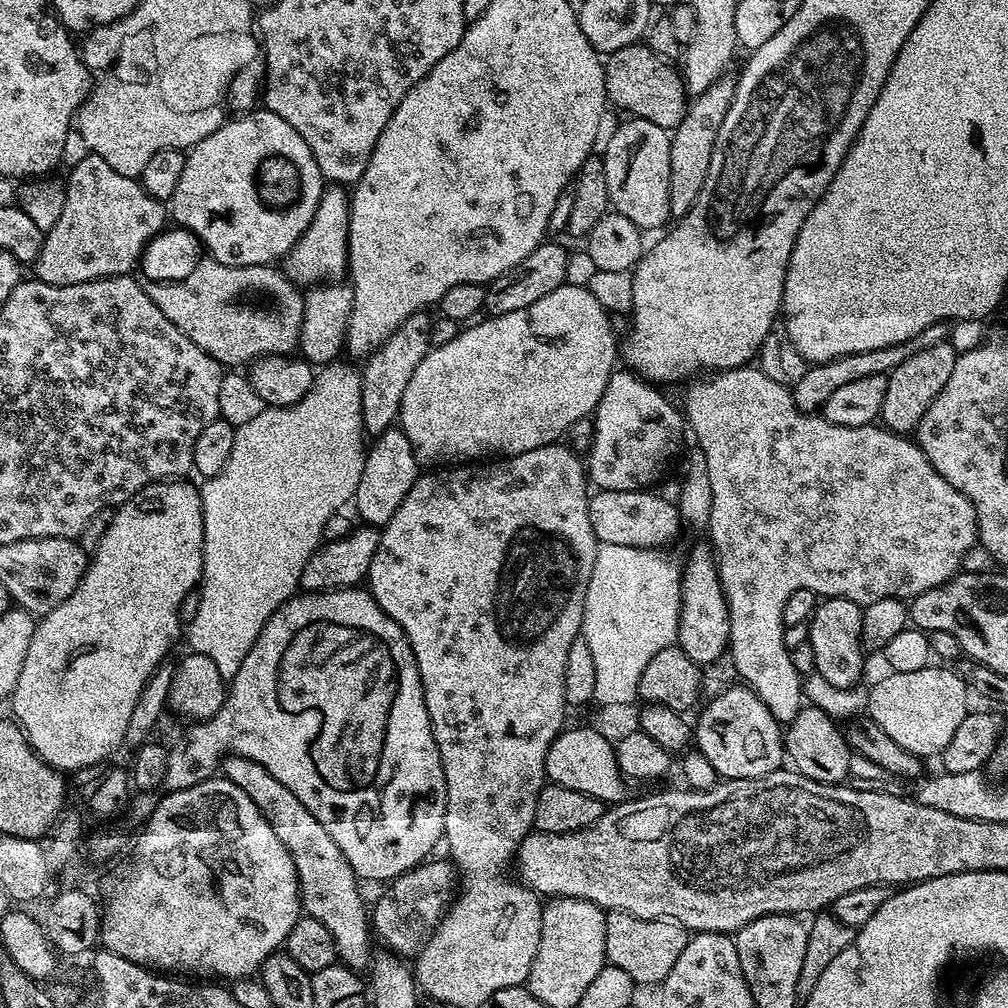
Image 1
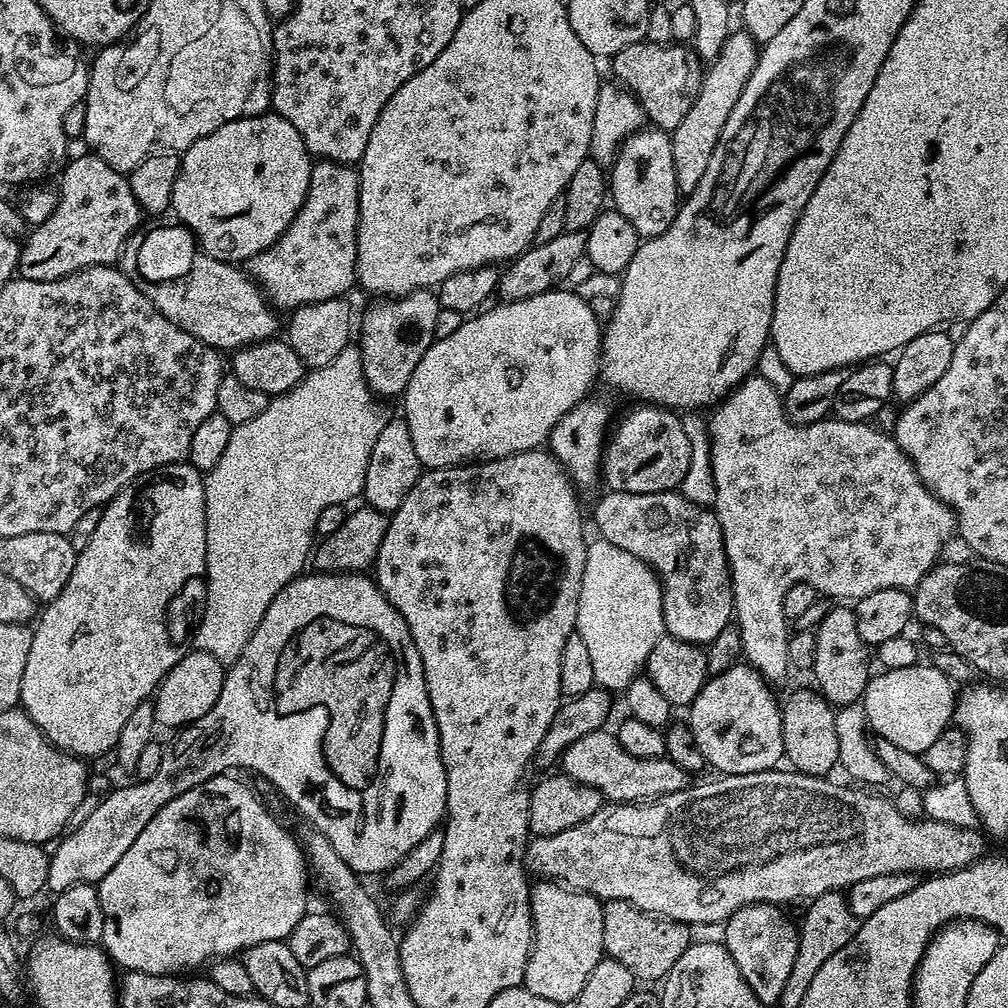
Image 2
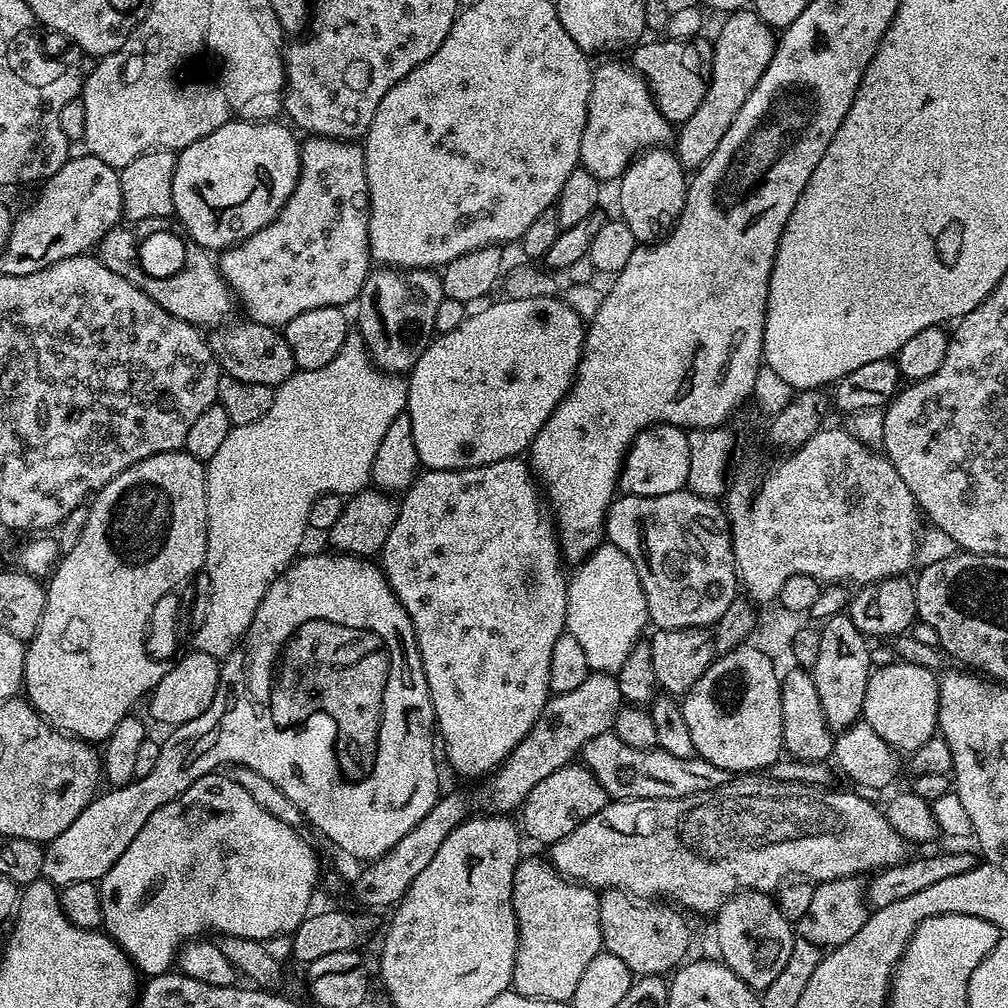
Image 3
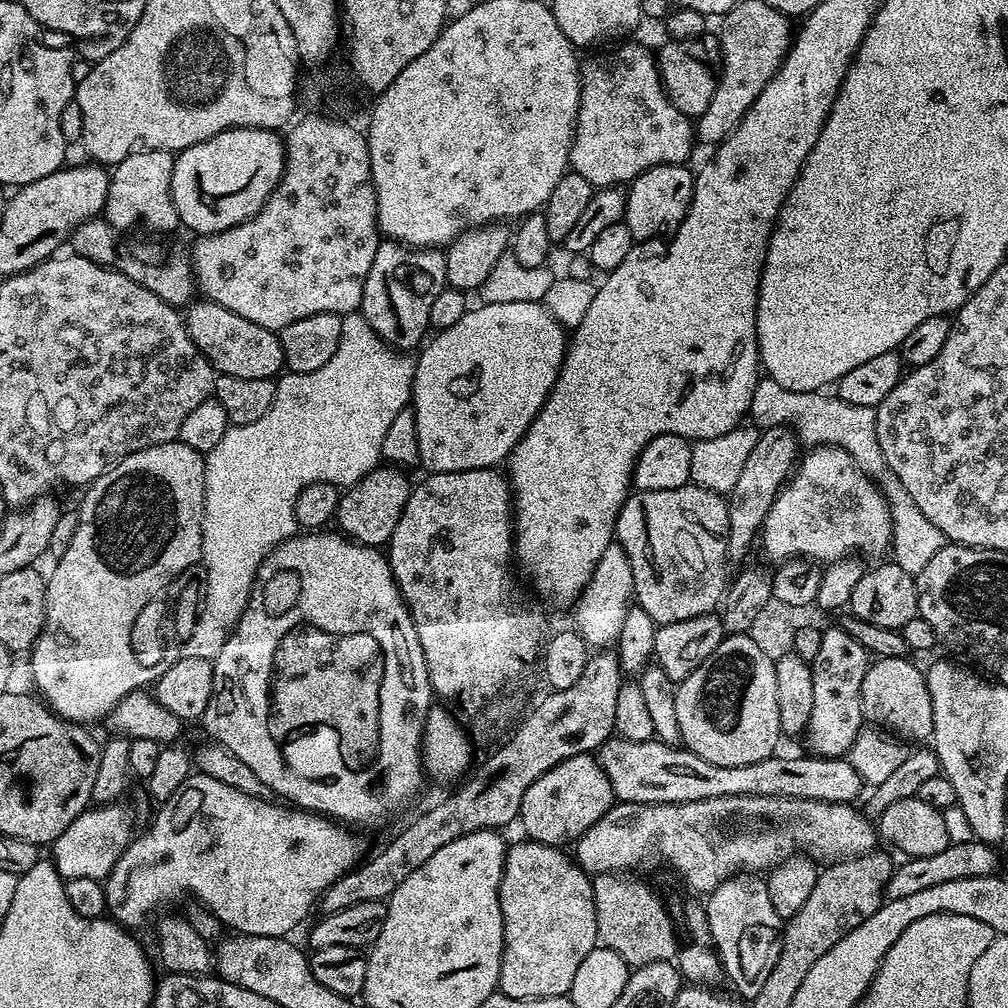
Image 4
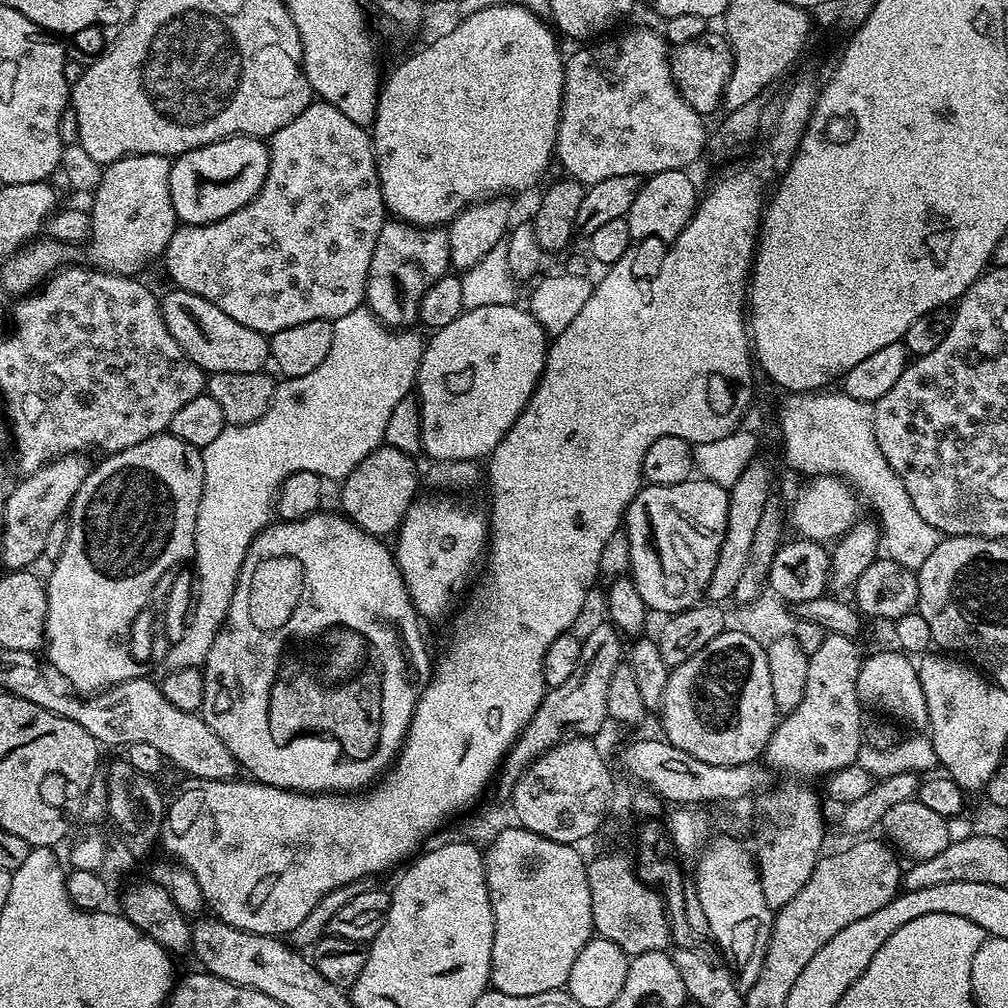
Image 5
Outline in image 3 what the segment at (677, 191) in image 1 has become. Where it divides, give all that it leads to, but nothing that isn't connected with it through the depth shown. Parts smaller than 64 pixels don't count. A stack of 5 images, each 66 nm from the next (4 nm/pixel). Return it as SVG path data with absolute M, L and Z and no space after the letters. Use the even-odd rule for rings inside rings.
M756 11L729 12L723 20L724 25L721 26L720 33L712 40L712 77L708 80L706 94L698 110L694 110L694 114L690 114L690 118L686 118L686 122L679 125L674 136L674 151L685 170L701 168L710 158L710 154L714 154L714 149L718 146L718 142L722 142L726 130L730 130L730 122L734 122L738 110L742 110L746 98L750 98L750 90L754 90L754 86L758 86L758 78L766 74L766 66L770 66L770 58L774 58L777 33L769 28L766 22L762 22Z

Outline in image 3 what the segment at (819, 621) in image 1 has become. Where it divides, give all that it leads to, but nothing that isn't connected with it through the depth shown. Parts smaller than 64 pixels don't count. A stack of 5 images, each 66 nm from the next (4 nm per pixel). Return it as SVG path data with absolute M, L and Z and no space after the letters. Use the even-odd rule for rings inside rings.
M846 614L832 616L823 621L820 628L821 644L818 646L818 662L810 669L814 687L818 689L818 702L822 702L822 714L833 730L843 730L861 719L866 698L866 686L874 667L871 664L869 641L854 626Z

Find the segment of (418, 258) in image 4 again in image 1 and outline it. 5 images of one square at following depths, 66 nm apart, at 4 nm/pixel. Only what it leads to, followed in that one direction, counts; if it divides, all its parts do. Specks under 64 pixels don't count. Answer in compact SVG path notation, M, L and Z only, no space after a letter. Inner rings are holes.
M417 314L406 318L402 326L386 338L386 342L380 345L371 356L363 361L364 368L360 372L360 389L362 390L362 420L364 422L364 431L369 437L375 438L382 435L386 429L393 427L400 419L400 407L402 406L402 394L406 394L406 386L410 383L410 378L414 375L414 370L418 370L418 362L426 358L429 348L433 347L430 338L433 317L428 314Z

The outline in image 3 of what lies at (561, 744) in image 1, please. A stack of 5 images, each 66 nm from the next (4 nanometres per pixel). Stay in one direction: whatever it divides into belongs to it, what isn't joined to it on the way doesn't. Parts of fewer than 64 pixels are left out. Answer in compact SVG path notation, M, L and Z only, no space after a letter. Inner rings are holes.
M609 730L598 734L598 738L590 738L586 742L582 753L583 767L588 768L598 778L598 782L608 791L612 800L653 800L654 798L686 798L690 794L698 794L702 790L714 790L718 786L728 783L730 774L710 762L701 760L696 756L678 758L668 754L660 747L635 748L626 746L622 738L618 738L616 733Z

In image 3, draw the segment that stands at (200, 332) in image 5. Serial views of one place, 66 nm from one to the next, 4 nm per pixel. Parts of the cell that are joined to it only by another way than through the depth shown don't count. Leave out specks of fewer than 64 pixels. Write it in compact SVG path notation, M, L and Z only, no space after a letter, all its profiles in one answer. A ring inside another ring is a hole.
M251 322L232 323L215 327L206 336L223 375L238 378L238 382L254 382L258 386L270 386L274 390L296 373L298 369L294 362L294 353L291 352L281 329Z

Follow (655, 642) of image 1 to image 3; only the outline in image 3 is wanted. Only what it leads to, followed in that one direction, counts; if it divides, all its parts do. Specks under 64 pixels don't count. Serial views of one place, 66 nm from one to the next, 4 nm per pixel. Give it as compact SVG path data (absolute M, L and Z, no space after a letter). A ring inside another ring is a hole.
M607 542L595 548L591 556L585 556L577 568L580 569L571 573L568 582L564 623L567 635L578 638L591 671L615 674L634 646L641 643L643 636L640 635L650 624L646 594L640 585L638 570L634 570L634 562L630 562L618 546Z

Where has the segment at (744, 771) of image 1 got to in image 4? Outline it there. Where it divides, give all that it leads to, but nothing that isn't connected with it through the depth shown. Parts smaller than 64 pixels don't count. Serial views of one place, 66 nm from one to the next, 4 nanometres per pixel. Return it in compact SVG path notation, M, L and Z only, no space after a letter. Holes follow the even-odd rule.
M728 634L718 646L718 650L714 650L714 654L710 654L710 658L706 658L706 662L702 662L702 666L698 666L698 670L694 670L684 680L679 681L675 685L676 697L674 698L675 713L678 716L678 727L681 731L681 741L683 747L688 751L698 754L698 758L706 758L706 762L714 762L714 766L750 766L754 762L762 762L768 759L777 751L776 748L782 741L782 733L780 723L778 722L778 682L776 681L776 661L771 660L758 648L756 642L752 641L748 634Z

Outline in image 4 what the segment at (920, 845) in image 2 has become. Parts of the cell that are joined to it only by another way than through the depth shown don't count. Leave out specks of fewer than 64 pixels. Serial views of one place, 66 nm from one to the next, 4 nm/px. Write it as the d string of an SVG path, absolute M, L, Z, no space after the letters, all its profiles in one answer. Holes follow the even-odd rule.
M723 796L722 798L702 798L694 802L682 802L681 804L625 804L623 802L613 803L611 810L602 814L586 834L582 834L579 840L575 841L574 859L585 872L589 874L636 874L636 871L648 872L651 868L656 868L659 864L669 864L690 887L696 892L710 894L718 885L728 880L730 877L740 873L744 874L764 874L776 867L777 864L787 860L789 856L804 853L813 861L835 862L838 860L848 860L852 856L864 856L867 852L873 851L877 847L878 832L873 821L869 819L863 811L860 812L852 804L831 804L830 802L820 802L818 800L803 800L797 796Z

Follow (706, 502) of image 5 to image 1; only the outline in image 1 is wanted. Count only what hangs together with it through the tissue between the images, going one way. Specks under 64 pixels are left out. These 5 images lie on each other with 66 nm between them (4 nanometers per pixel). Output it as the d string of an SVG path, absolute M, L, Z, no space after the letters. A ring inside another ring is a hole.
M599 490L591 493L588 501L590 526L600 544L634 546L645 550L660 550L680 532L682 512L675 503L655 496L655 491ZM704 546L704 548L696 548L692 552L692 557L688 560L688 568L686 564L686 571L682 576L682 587L680 589L680 629L678 630L678 634L676 635L676 639L678 641L678 647L684 651L695 664L701 666L707 666L709 664L713 664L716 659L720 656L725 655L728 652L728 639L730 638L730 614L728 613L728 603L726 602L726 598L724 597L724 591L722 590L722 586L720 585L720 575L716 573L716 562L712 555L711 547Z

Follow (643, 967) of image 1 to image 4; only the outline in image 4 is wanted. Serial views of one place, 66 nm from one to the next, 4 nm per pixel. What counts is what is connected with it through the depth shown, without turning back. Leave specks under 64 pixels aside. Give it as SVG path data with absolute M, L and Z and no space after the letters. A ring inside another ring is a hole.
M600 874L592 881L594 906L596 907L596 939L614 954L618 954L629 966L639 966L650 962L672 962L677 959L677 925L668 914L665 901L655 896L644 884L628 874Z

